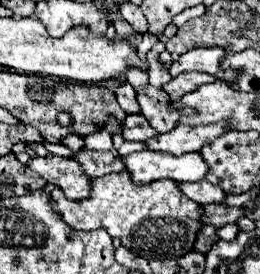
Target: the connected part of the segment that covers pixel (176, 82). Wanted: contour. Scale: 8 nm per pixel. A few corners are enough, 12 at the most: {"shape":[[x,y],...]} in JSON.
{"shape":[[185,72],[163,90],[177,102],[183,94],[213,82],[211,74]]}

